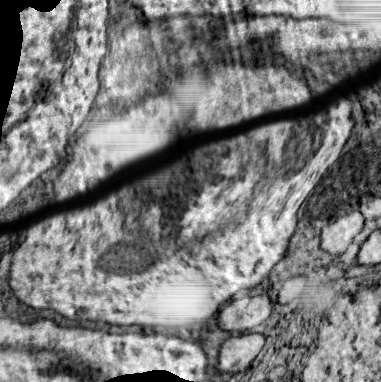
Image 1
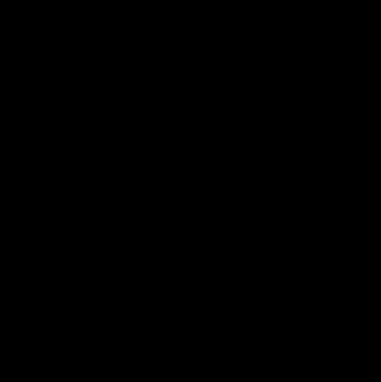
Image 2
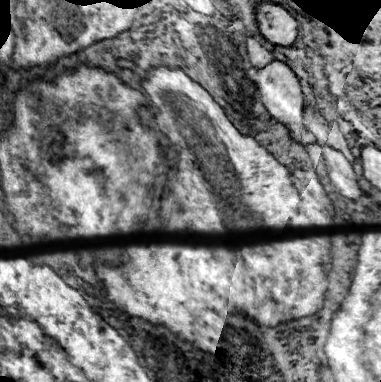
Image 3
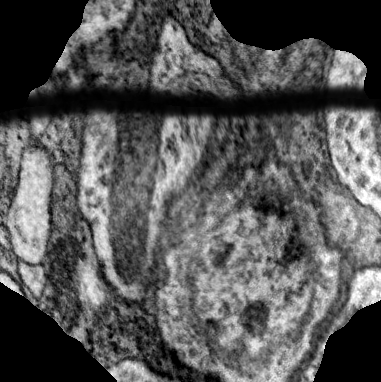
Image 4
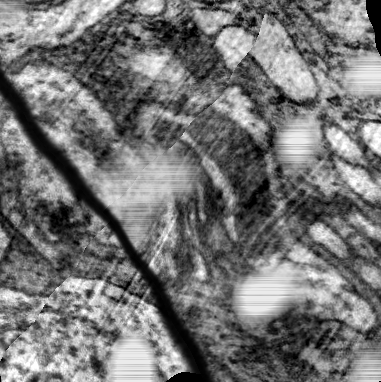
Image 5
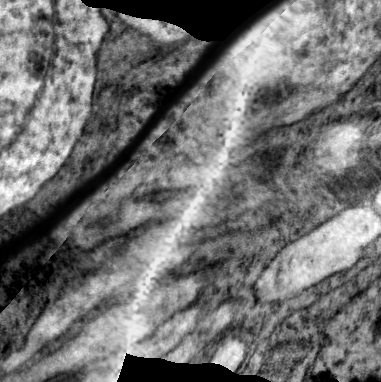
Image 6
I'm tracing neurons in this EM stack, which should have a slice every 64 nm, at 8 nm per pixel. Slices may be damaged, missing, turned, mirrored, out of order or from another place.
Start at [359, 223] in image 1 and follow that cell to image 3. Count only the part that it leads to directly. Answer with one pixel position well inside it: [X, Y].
[280, 88]

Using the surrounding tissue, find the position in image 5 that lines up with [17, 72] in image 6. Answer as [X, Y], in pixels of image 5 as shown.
[69, 342]

